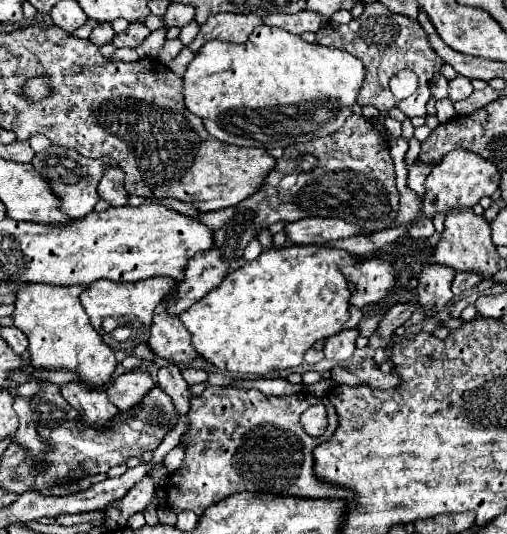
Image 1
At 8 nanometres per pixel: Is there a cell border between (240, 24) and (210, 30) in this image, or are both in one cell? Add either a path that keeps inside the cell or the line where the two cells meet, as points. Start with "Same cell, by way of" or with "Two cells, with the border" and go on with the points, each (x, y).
Same cell, by way of (215, 32), (209, 32)

